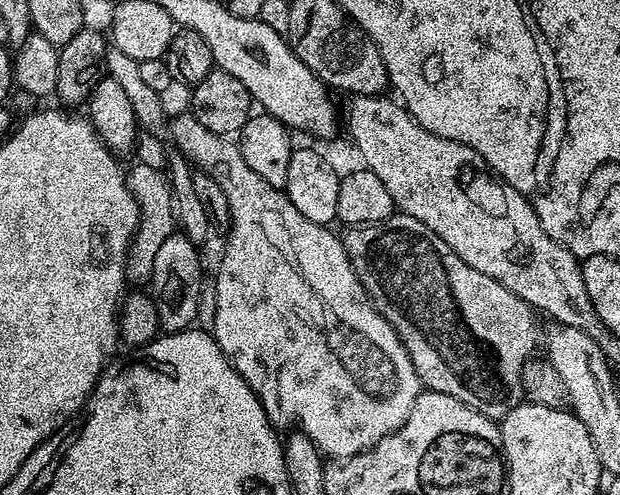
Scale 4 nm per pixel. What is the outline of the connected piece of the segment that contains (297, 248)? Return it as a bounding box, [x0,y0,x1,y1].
[169,111,421,459]

